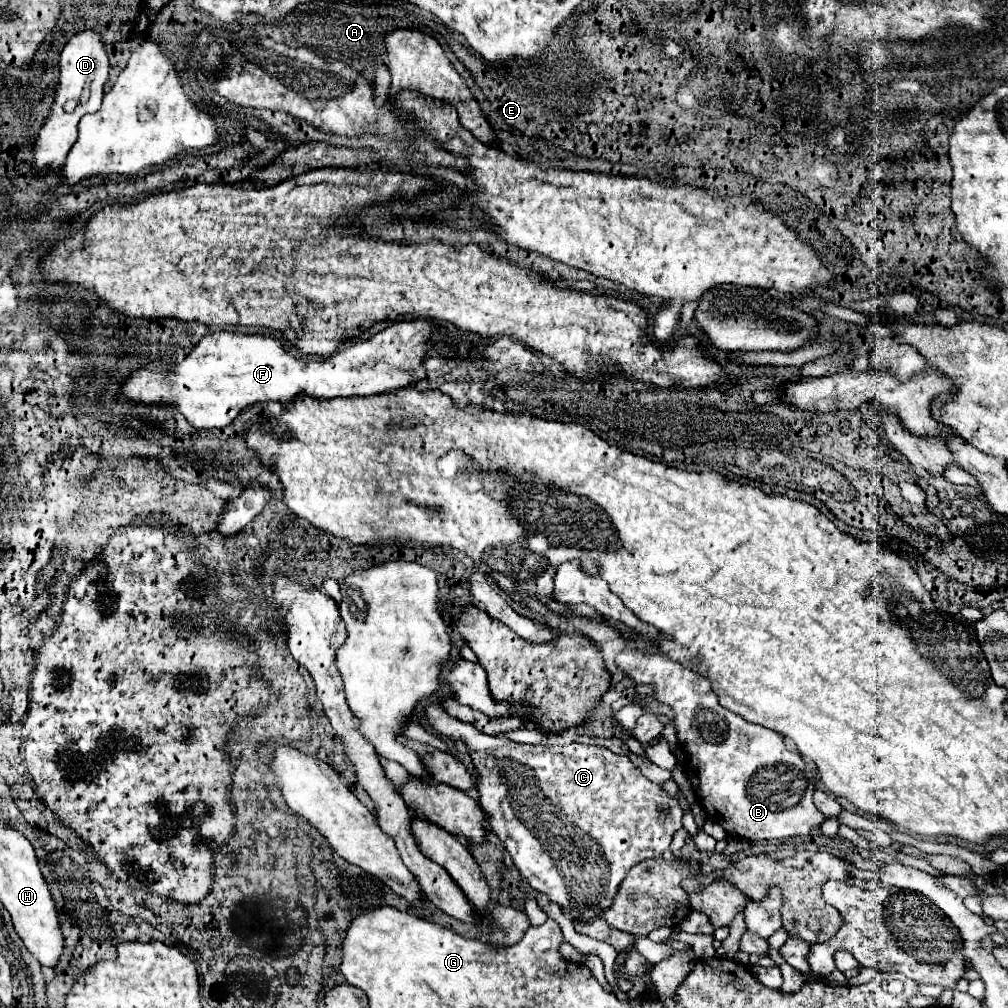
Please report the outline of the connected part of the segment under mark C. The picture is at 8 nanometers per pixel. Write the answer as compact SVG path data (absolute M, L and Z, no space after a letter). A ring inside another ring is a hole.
M429 704L425 710L425 726L431 726L431 730L435 730L435 734L443 734L443 738L451 740L451 742L465 742L469 756L475 764L477 770L477 792L479 792L479 806L485 810L487 814L487 824L489 828L501 838L501 842L505 844L507 852L513 858L515 868L519 870L521 876L527 876L527 882L531 888L535 888L537 892L547 894L553 902L561 904L563 910L567 910L569 914L575 914L575 920L591 920L597 914L603 912L603 908L607 908L617 892L617 886L621 884L621 880L625 878L625 874L629 872L631 866L635 866L641 860L647 858L659 858L663 856L663 852L669 850L671 838L673 834L681 828L681 818L683 818L683 810L679 806L679 802L675 798L671 798L659 784L653 784L651 780L647 780L641 770L627 758L621 754L611 752L605 746L587 746L587 744L569 744L569 746L531 746L531 744L517 744L511 740L505 740L501 736L487 736L483 732L479 732L475 726L467 724L467 722L459 722L457 718L451 718L441 704ZM657 804L667 804L671 808L669 816L665 820L657 818Z

